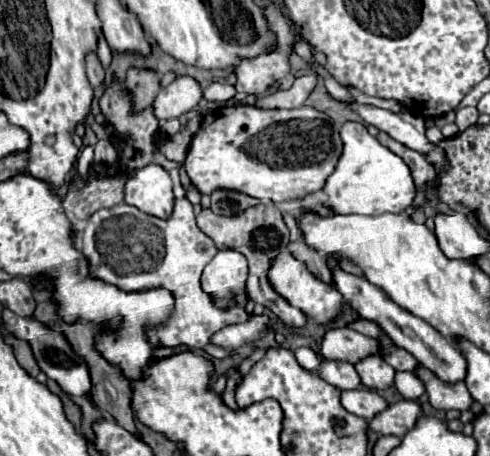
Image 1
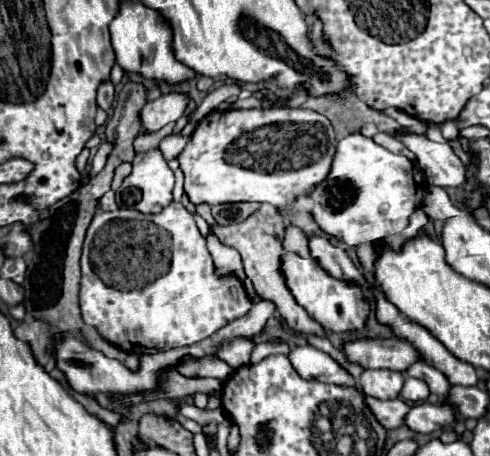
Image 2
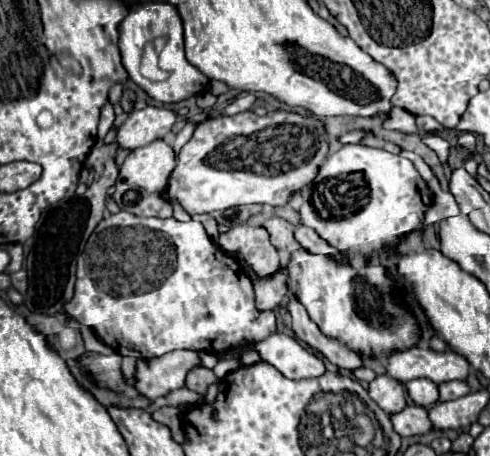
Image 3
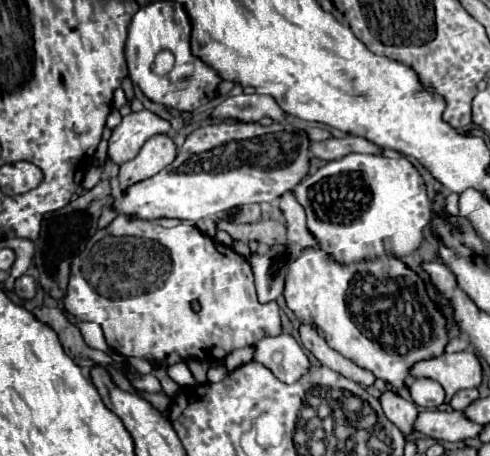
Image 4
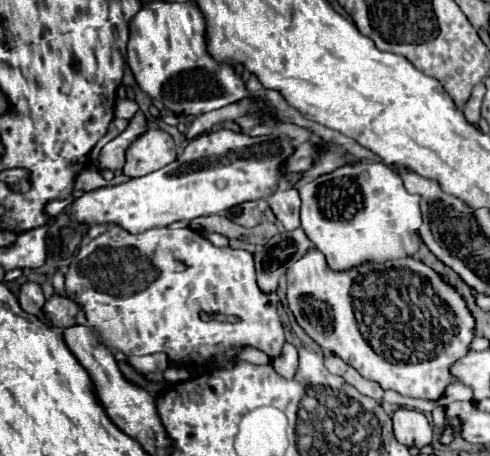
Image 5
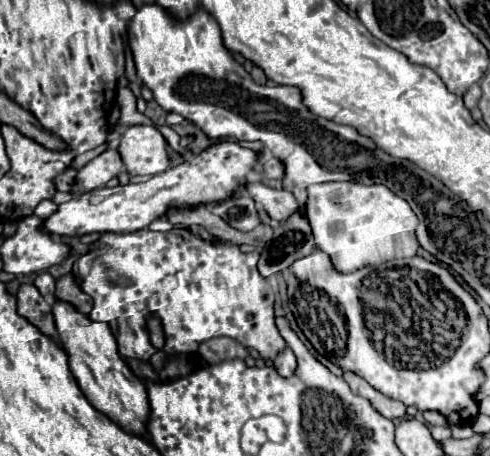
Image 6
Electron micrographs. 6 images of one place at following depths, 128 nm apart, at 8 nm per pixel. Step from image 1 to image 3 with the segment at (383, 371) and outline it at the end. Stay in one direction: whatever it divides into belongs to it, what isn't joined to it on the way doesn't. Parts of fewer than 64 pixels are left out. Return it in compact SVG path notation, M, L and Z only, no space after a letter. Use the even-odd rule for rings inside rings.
M384 374L376 376L368 384L368 394L388 414L400 412L400 408L404 408L404 404L406 404L404 384L398 380L392 380L390 376L384 376Z

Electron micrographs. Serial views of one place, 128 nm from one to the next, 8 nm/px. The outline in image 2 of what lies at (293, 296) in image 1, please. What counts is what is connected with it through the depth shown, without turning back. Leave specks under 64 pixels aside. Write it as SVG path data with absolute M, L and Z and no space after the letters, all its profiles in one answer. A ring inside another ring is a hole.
M292 252L282 256L280 272L286 280L288 290L296 298L296 302L324 328L330 332L346 332L346 330L362 330L364 320L368 316L368 304L364 300L364 290L356 288L356 284L344 284L328 272L324 272L314 258L300 258Z

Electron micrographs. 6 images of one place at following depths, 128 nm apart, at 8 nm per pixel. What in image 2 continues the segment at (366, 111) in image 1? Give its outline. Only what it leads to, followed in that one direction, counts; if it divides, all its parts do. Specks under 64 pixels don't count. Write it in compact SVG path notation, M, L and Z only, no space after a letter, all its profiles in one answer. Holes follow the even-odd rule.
M400 128L396 138L416 154L418 168L422 170L428 184L462 188L466 182L466 170L462 160L454 154L450 144L436 144L422 134L414 134L408 128Z

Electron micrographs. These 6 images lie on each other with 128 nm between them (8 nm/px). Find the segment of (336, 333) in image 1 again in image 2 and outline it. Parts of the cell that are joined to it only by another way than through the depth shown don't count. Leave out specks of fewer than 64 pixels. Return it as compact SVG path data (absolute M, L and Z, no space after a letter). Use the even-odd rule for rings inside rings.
M356 338L344 342L344 356L362 368L388 368L404 372L408 364L420 360L412 344L396 338Z

